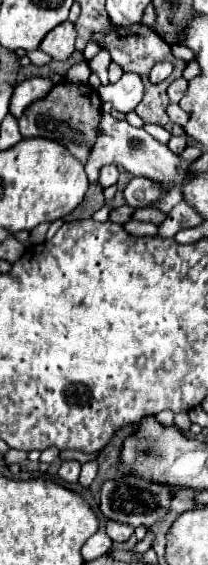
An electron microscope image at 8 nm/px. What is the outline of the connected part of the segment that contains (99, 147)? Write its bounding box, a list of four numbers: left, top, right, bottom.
[85,113,189,187]

